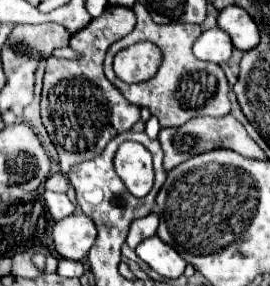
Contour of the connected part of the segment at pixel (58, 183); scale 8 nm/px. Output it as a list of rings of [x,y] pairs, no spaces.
[[[57,172],[57,174],[53,174],[53,176],[49,176],[49,178],[47,178],[45,188],[47,188],[47,190],[53,190],[53,192],[67,192],[69,184],[67,184],[65,176],[63,176],[61,172]]]

